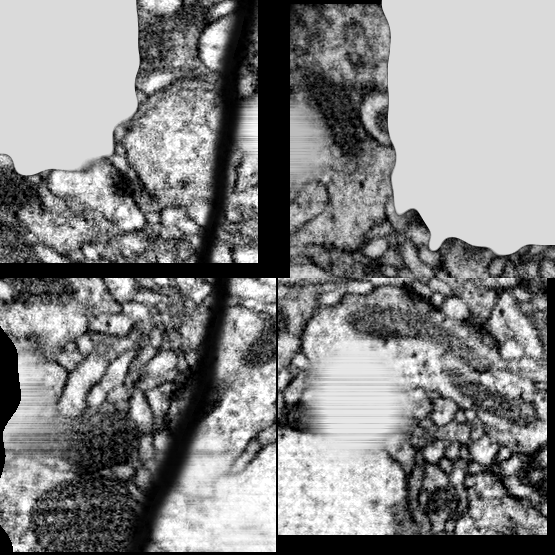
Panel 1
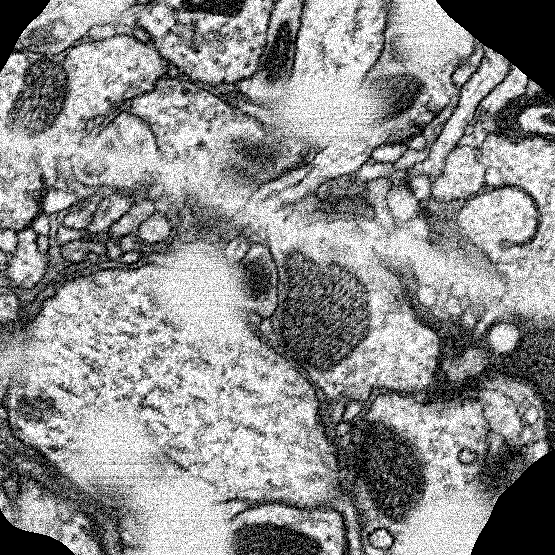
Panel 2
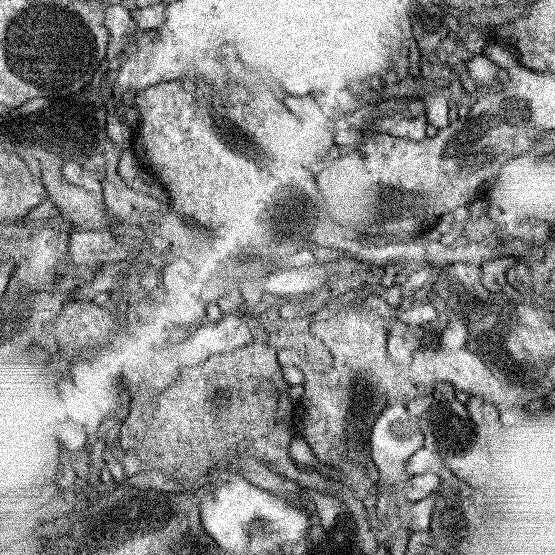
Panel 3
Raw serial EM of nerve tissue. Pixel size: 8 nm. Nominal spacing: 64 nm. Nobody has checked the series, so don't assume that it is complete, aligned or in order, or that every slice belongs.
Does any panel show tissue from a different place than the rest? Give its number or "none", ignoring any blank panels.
2

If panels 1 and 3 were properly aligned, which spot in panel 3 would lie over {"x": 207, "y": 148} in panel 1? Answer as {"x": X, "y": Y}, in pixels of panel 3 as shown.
{"x": 203, "y": 413}

